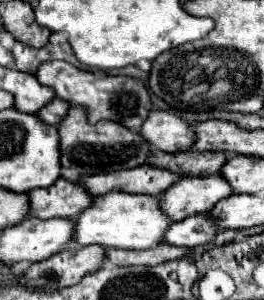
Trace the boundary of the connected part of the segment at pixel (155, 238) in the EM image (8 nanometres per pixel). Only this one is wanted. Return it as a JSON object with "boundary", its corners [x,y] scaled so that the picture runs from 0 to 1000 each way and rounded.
{"boundary":[[[402,640],[364,653],[356,680],[295,713],[280,733],[280,807],[295,820],[371,813],[394,827],[470,827],[470,833],[553,833],[598,820],[621,793],[629,760],[652,733],[606,700],[598,653],[485,647],[485,640]]]}

